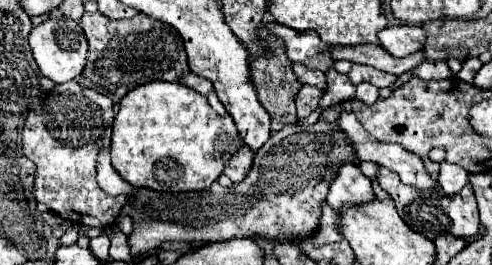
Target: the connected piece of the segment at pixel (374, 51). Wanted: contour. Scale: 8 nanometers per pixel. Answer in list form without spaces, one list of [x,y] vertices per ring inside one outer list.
[[[373,44],[329,46],[329,50],[331,50],[333,60],[349,60],[353,64],[373,66],[377,70],[383,70],[383,72],[389,72],[395,76],[399,76],[401,72],[409,72],[413,66],[417,66],[425,60],[425,56],[421,52],[409,54],[405,58],[393,58],[393,56],[385,54],[385,50],[381,50],[381,46],[373,46]]]

